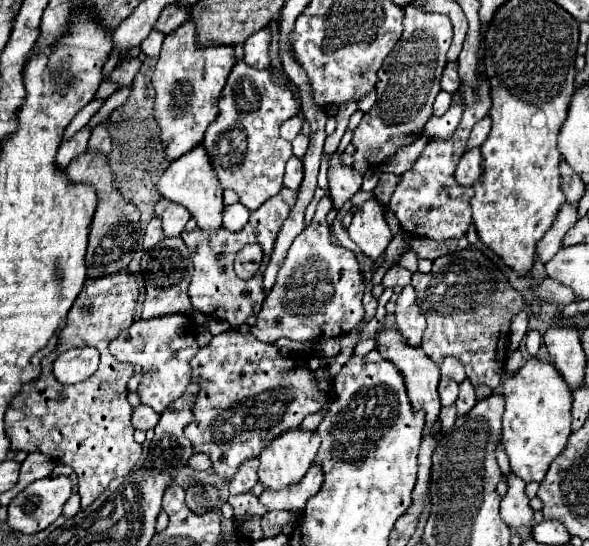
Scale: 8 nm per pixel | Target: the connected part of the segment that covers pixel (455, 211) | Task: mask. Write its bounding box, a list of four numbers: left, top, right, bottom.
[388,79,490,239]

